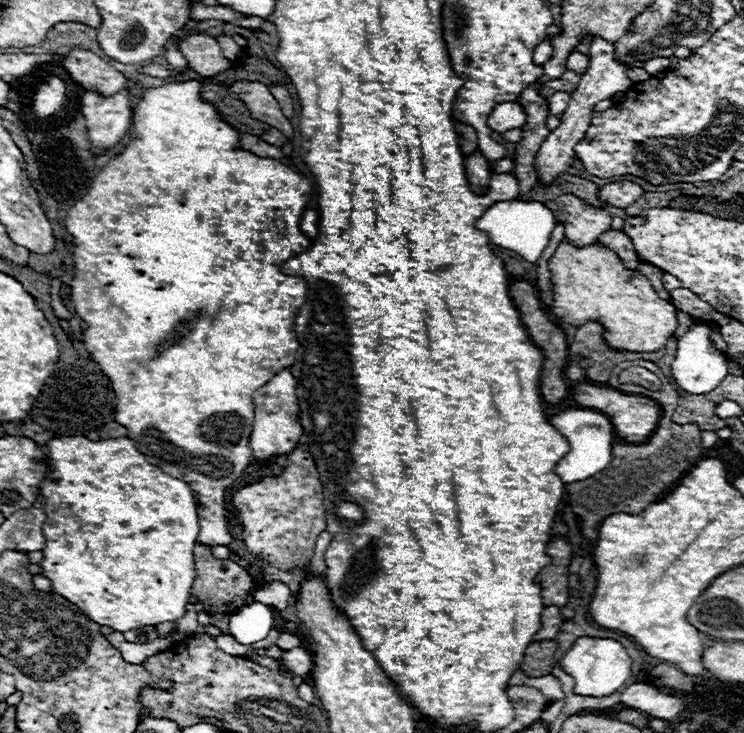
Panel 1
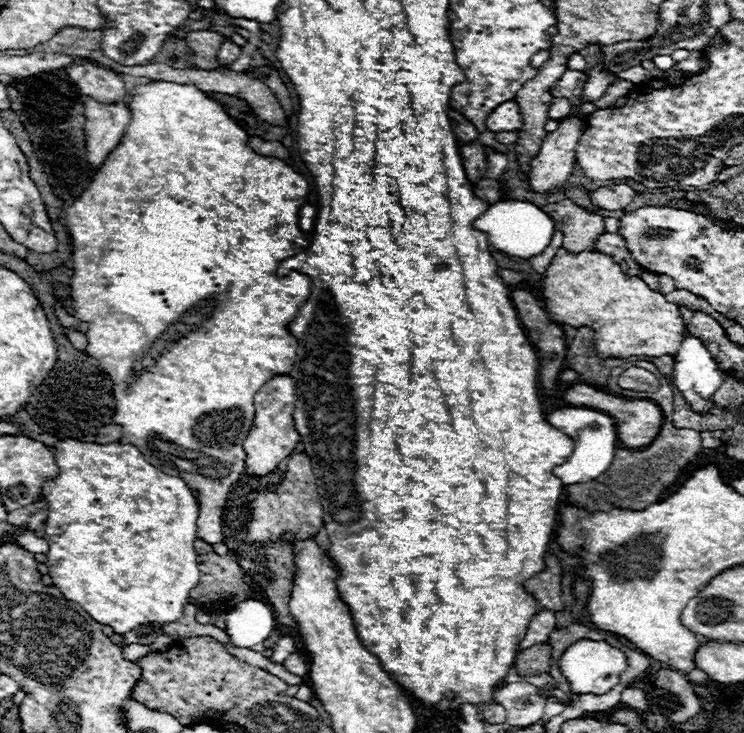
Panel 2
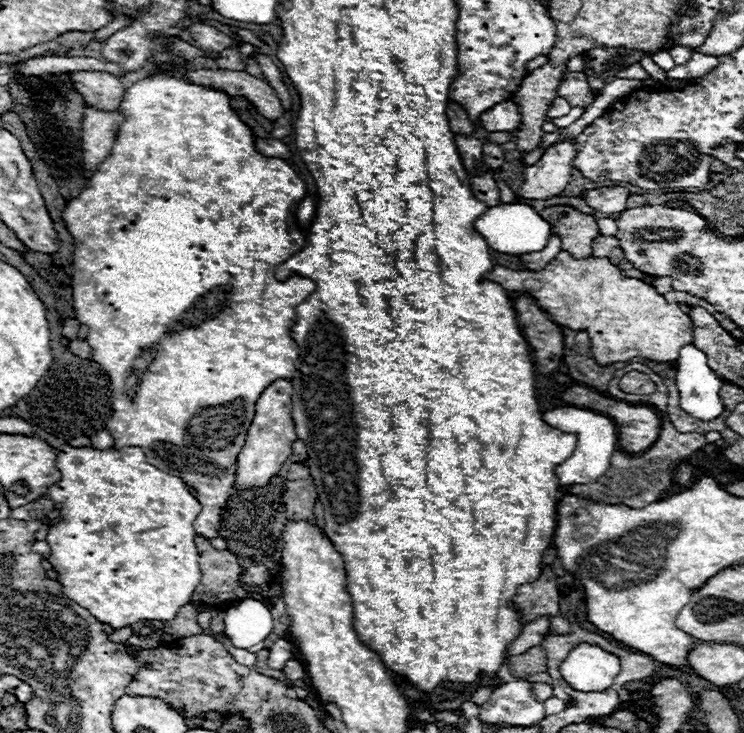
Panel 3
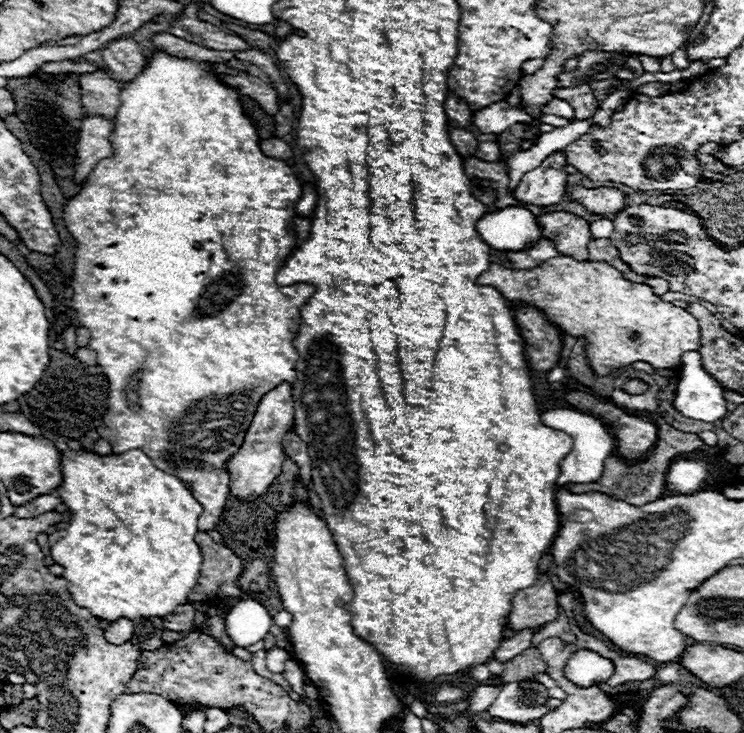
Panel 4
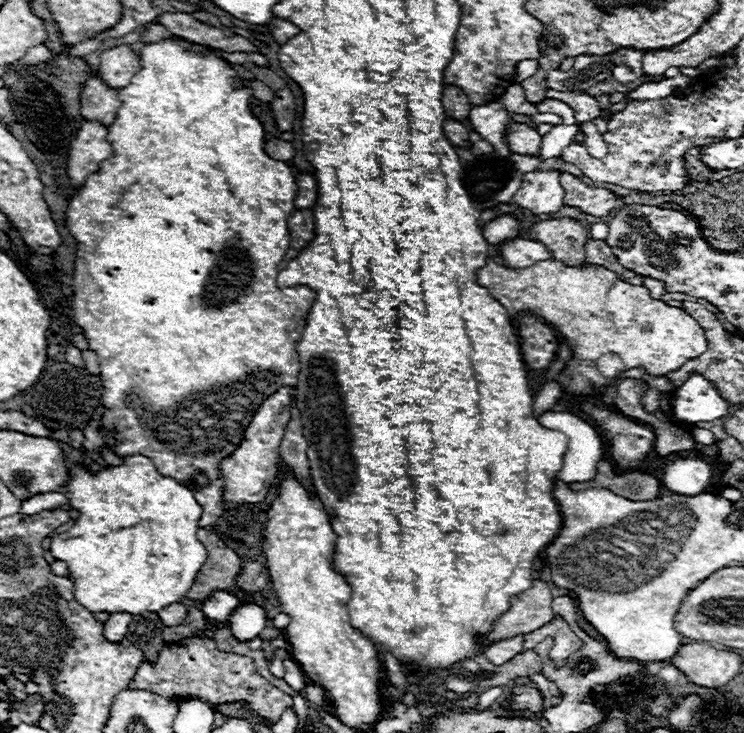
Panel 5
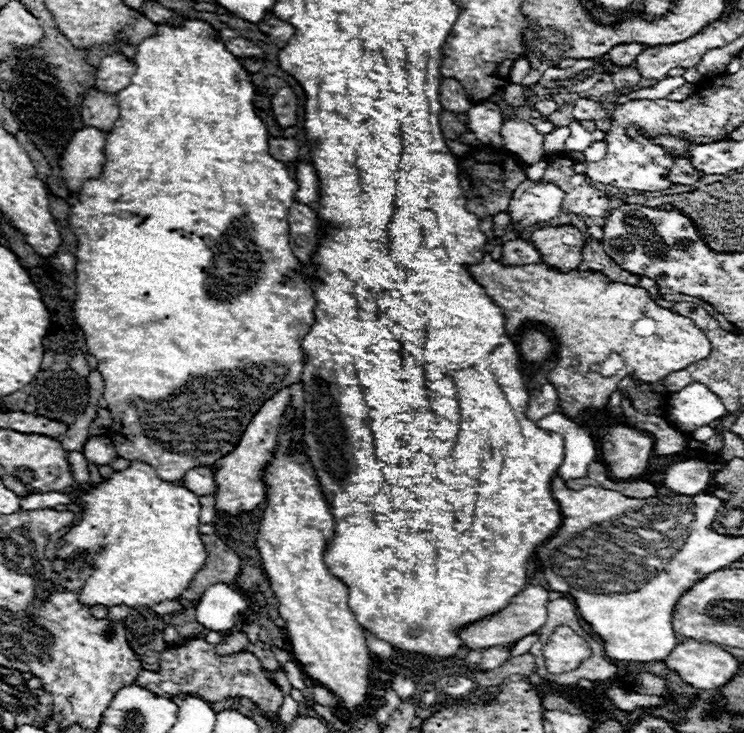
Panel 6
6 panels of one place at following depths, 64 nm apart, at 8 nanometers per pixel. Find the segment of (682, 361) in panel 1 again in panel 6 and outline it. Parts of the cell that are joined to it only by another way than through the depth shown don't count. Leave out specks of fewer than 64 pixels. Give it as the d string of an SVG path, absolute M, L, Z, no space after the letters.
M692 382L668 398L666 420L680 432L692 434L696 428L710 424L726 414L720 398L700 382Z

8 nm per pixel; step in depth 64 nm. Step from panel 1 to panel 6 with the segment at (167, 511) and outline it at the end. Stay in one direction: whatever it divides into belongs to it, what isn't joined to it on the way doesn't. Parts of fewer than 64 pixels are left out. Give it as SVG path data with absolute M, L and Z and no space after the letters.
M132 460L130 468L104 478L92 488L92 492L74 498L74 502L84 508L84 514L80 524L56 542L56 556L62 560L74 560L80 554L88 556L92 576L80 590L80 602L86 606L154 608L164 600L178 600L206 560L206 548L198 532L198 496L184 486L158 478L154 468L142 460Z

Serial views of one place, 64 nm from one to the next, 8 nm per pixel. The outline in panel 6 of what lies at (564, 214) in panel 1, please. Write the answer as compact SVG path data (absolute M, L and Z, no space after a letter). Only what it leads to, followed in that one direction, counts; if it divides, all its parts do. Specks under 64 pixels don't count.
M572 224L538 228L532 232L530 240L538 246L544 262L554 268L568 272L578 268L582 262L582 248L586 240L582 232Z

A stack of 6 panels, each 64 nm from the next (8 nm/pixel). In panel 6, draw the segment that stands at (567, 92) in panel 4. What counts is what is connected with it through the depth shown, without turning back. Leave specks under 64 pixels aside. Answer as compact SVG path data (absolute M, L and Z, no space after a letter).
M578 98L572 106L572 116L576 120L604 120L606 118L606 110L588 98Z

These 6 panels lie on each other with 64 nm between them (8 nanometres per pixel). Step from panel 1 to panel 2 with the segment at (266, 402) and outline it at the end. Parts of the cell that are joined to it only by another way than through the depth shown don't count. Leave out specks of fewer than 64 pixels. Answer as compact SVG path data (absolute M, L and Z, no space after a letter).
M276 376L276 380L270 380L268 384L264 384L264 388L260 388L260 392L256 392L256 396L254 396L256 418L250 428L248 440L244 442L244 450L248 452L248 460L246 460L248 474L264 476L264 474L272 472L280 460L284 460L286 456L290 456L296 450L296 446L300 442L300 434L298 434L298 430L294 426L294 418L292 418L294 402L296 402L296 392L294 392L292 376Z

